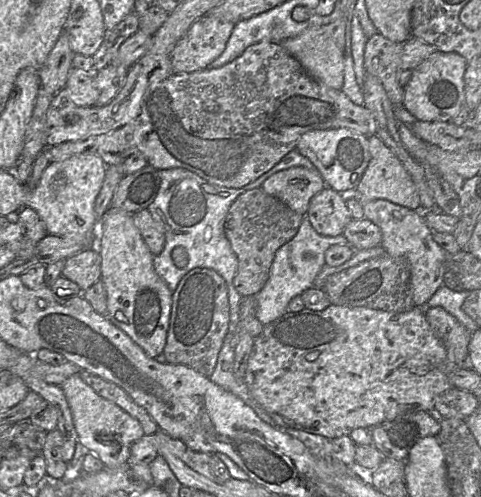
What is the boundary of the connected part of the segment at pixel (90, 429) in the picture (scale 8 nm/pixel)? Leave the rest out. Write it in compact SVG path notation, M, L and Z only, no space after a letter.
M79 373L73 374L67 378L62 383L61 388L71 410L73 424L78 436L78 442L80 442L88 452L98 456L107 468L117 468L129 461L131 446L144 436L141 424L118 405L99 396L81 379Z

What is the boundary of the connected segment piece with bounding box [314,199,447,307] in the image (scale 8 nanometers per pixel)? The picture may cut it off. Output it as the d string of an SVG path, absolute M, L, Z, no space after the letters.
M383 199L360 202L364 211L364 218L377 225L382 232L381 246L354 250L352 258L340 266L330 267L324 265L314 281L314 287L322 289L327 278L334 273L356 266L365 260L383 255L386 252L391 257L401 259L408 265L413 303L415 307L424 306L443 285L447 252L434 241L433 231L427 226L422 212L414 211Z

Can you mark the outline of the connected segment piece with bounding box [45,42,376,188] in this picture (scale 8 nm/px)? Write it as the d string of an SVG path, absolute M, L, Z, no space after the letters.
M259 42L247 47L239 57L219 68L206 68L192 73L172 74L166 79L152 84L142 97L139 114L126 125L102 135L89 137L85 140L63 142L56 146L46 147L45 150L51 162L63 161L75 155L95 154L101 157L106 165L122 164L127 157L135 152L140 152L146 157L148 165L151 165L158 170L183 168L197 174L199 177L214 185L226 188L242 188L269 171L285 155L296 149L297 142L304 133L311 130L337 128L347 128L358 134L369 137L376 134L376 121L370 110L364 105L354 104L341 89L337 90L326 87L312 78L304 70L300 62L290 55L280 43Z

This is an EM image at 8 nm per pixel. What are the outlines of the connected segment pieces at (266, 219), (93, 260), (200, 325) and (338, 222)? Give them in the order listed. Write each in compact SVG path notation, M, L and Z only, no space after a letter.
M261 187L242 193L232 203L225 219L224 230L238 259L238 270L233 285L241 296L255 296L264 287L276 251L296 235L303 218L304 216L290 209L276 197L265 193Z
M97 244L92 249L84 249L68 257L62 269L63 277L76 283L86 291L101 278L101 256Z
M194 268L180 280L172 295L170 322L163 354L167 363L188 366L210 377L230 325L228 287L213 269Z
M328 186L311 198L305 216L318 234L328 237L343 234L352 220L346 196Z

